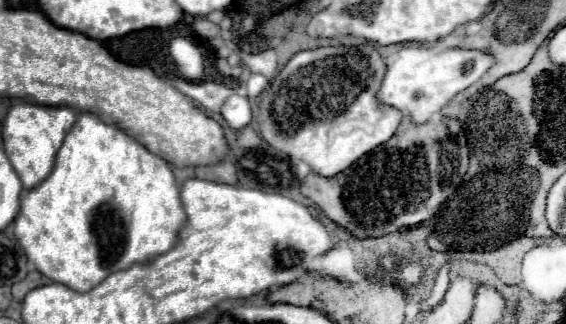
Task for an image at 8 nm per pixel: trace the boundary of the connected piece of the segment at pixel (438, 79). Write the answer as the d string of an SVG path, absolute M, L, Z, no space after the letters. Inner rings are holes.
M432 46L402 48L394 60L388 62L382 88L378 90L378 100L402 110L404 116L414 124L426 124L434 114L438 114L458 92L470 88L480 76L492 66L494 58L478 50L446 48L436 50Z

